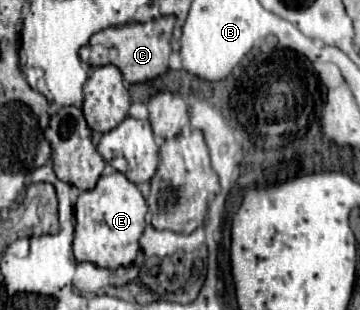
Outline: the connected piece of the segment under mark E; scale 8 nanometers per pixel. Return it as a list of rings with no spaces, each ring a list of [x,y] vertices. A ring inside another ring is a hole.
[[[121,172],[101,176],[93,190],[81,192],[75,204],[75,238],[73,254],[79,262],[91,262],[103,268],[131,266],[141,252],[139,238],[145,230],[147,202],[139,188]]]

